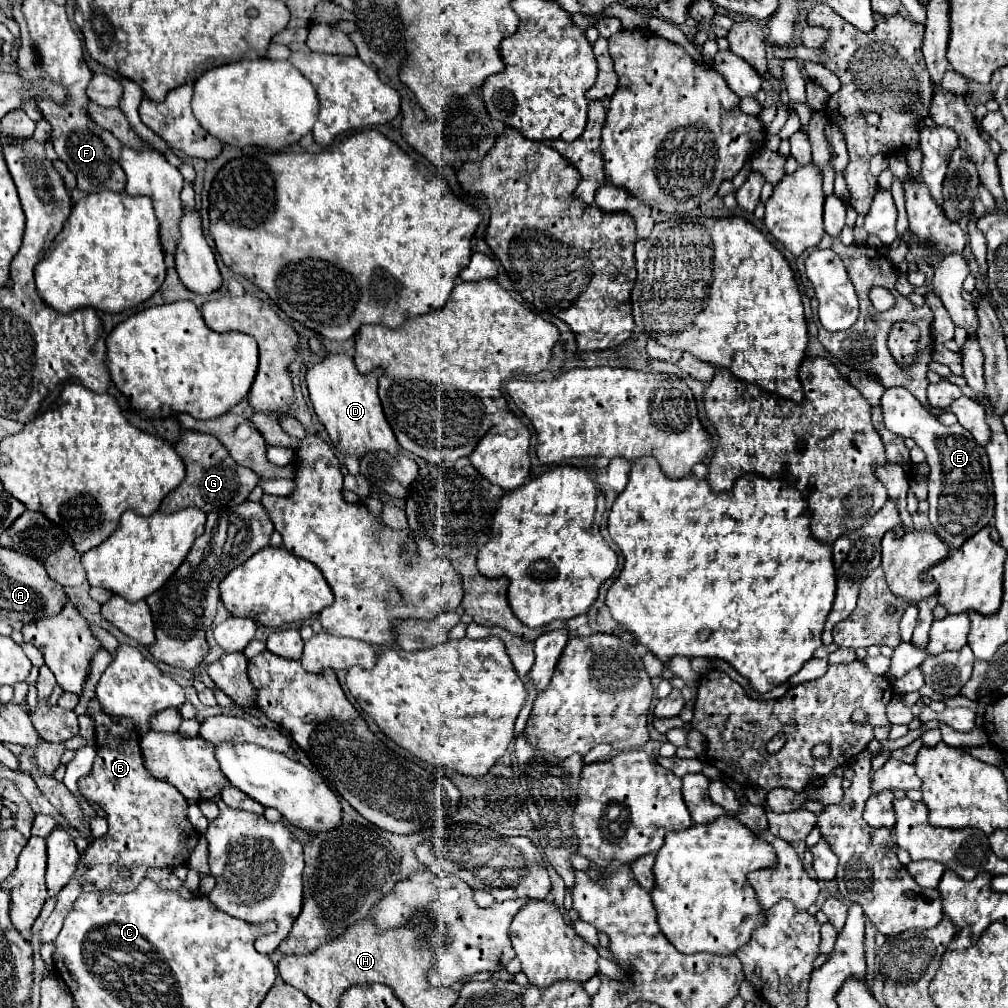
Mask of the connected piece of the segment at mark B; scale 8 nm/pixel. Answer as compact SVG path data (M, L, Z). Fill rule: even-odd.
M97 699L89 701L87 715L95 721L97 757L89 775L79 779L79 791L85 799L97 803L107 813L109 831L81 857L85 863L85 891L115 891L129 893L147 877L151 867L173 871L183 867L199 841L199 833L187 819L187 801L169 783L153 779L145 767L139 749L139 731L131 719L109 717ZM127 867L133 877L123 879L119 869Z

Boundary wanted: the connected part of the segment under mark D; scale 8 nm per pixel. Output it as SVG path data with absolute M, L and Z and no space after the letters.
M329 355L307 371L307 387L315 413L329 433L333 445L345 455L363 457L365 453L375 451L387 451L391 455L401 453L401 447L383 415L377 397L377 379L381 375L381 369L373 369L369 375L361 375L353 359L347 355Z

